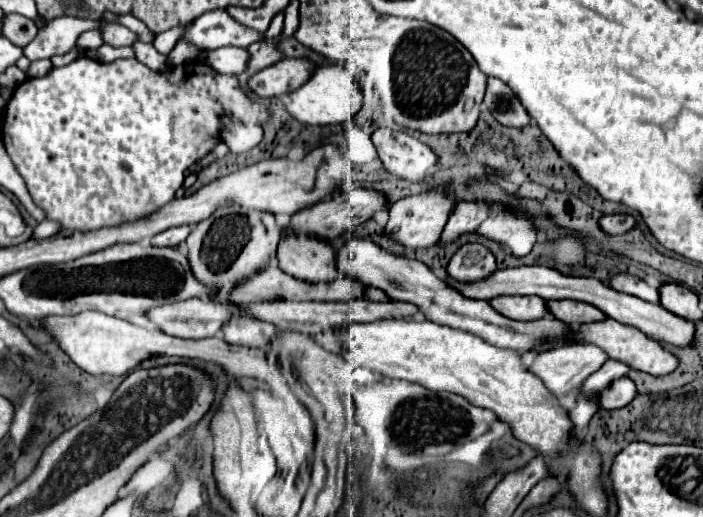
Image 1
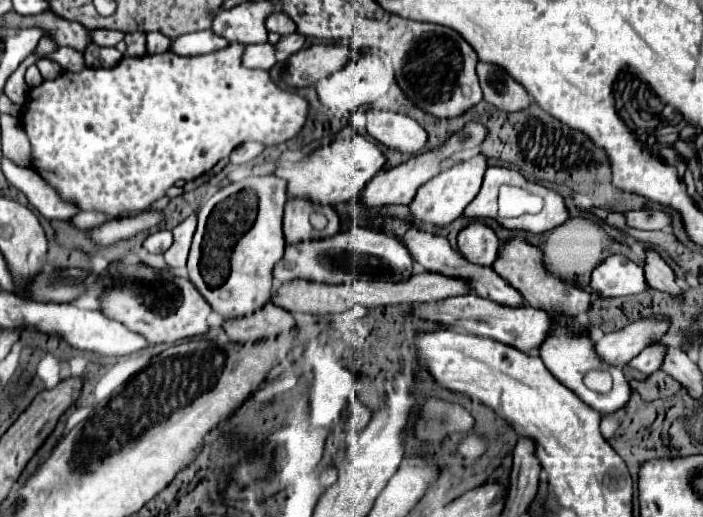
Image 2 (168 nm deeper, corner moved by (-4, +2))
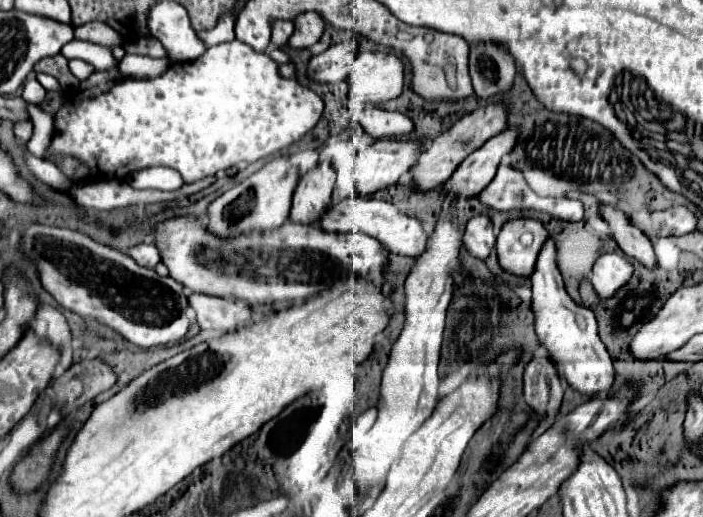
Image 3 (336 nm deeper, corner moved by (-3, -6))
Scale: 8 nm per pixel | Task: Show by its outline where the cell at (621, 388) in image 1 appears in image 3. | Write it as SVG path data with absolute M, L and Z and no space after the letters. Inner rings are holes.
M547 237L543 243L543 249L539 251L535 271L531 275L533 281L533 313L535 313L535 329L541 339L541 343L551 353L551 359L555 361L555 367L559 369L559 375L577 391L595 395L595 393L607 393L613 385L613 361L605 345L599 341L597 335L597 321L595 315L577 305L565 291L561 271L557 267L557 247Z

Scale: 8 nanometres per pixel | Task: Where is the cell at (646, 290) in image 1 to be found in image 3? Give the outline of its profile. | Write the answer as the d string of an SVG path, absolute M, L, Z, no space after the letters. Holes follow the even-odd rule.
M605 253L601 255L593 265L591 283L595 291L601 293L601 297L611 297L619 285L625 285L633 273L633 265L617 253Z

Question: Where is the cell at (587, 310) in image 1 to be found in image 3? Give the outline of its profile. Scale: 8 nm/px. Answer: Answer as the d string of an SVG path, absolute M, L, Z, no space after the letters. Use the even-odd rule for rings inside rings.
M515 219L501 227L497 237L497 257L505 271L517 275L531 275L535 257L547 239L547 231L537 219Z

